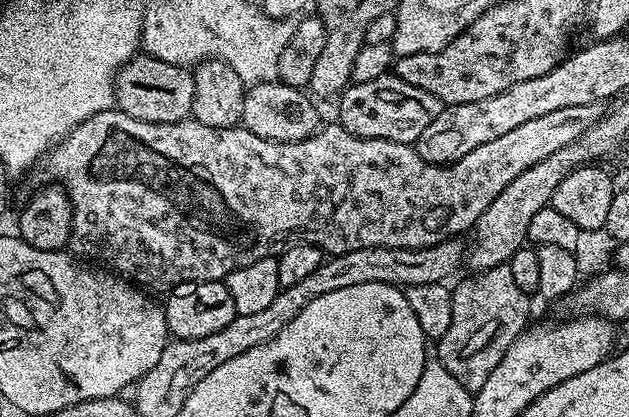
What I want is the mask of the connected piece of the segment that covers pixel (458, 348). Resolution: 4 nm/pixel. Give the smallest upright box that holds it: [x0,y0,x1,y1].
[438,264,533,392]

